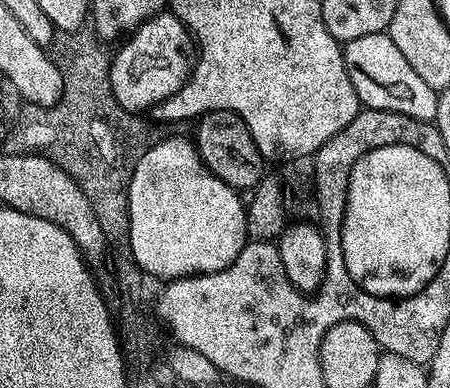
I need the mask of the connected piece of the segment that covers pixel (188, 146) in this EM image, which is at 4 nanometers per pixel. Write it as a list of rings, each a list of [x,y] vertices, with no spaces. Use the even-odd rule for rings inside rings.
[[[169,137],[166,141],[150,144],[143,159],[131,175],[129,188],[131,215],[131,251],[135,263],[150,277],[176,279],[196,277],[199,273],[223,271],[239,255],[247,243],[245,236],[245,208],[239,203],[237,190],[219,179],[203,163],[192,140]]]

